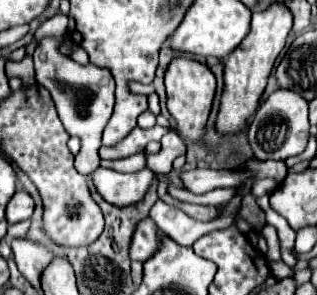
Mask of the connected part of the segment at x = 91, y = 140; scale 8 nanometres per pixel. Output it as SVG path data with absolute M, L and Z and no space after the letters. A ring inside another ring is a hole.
M41 39L39 47L33 53L33 63L35 63L35 79L41 83L45 89L49 89L59 119L69 135L75 135L81 139L81 149L74 157L74 166L77 171L85 177L89 177L97 167L100 166L101 157L101 133L113 113L113 91L115 91L115 81L109 71L97 65L79 65L69 57L63 57L57 51L59 39Z

